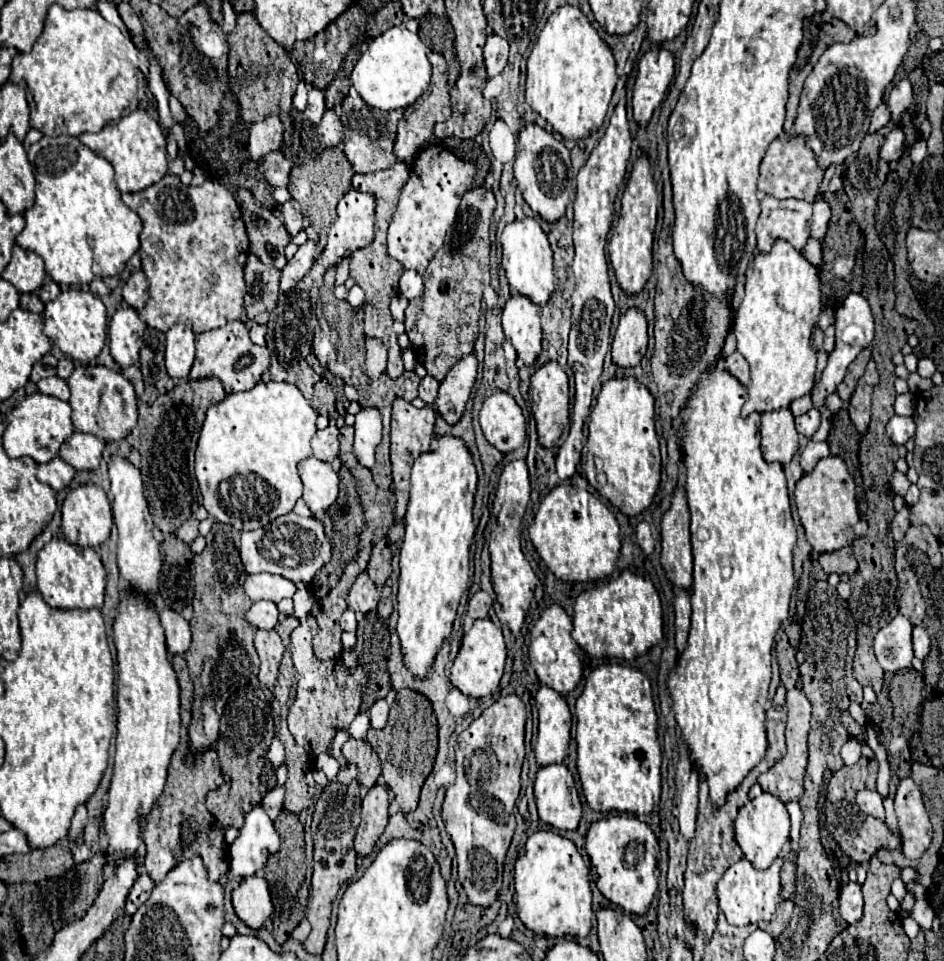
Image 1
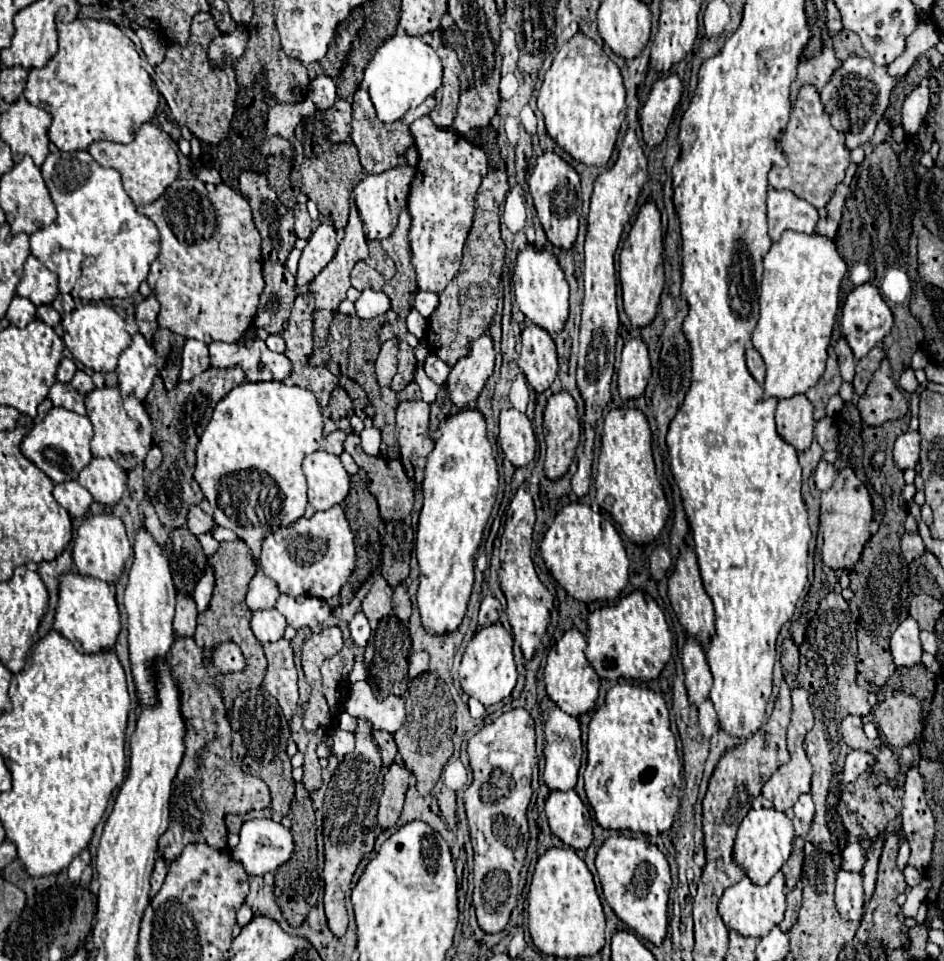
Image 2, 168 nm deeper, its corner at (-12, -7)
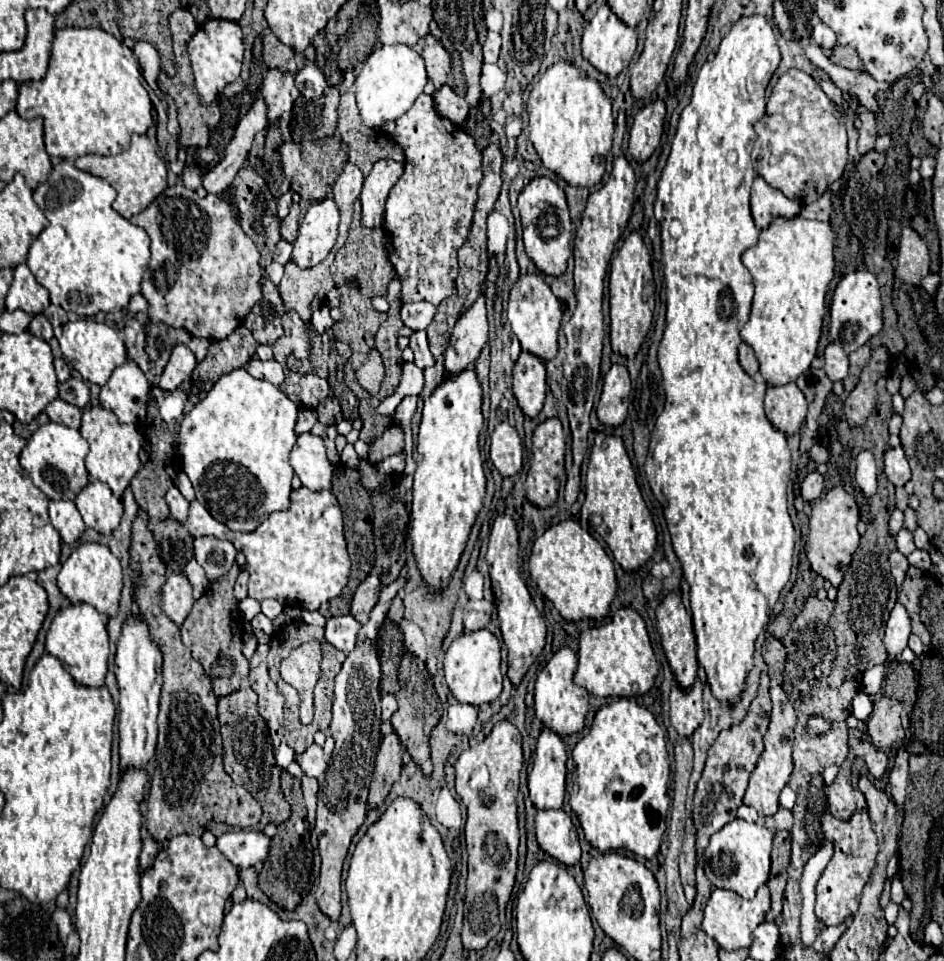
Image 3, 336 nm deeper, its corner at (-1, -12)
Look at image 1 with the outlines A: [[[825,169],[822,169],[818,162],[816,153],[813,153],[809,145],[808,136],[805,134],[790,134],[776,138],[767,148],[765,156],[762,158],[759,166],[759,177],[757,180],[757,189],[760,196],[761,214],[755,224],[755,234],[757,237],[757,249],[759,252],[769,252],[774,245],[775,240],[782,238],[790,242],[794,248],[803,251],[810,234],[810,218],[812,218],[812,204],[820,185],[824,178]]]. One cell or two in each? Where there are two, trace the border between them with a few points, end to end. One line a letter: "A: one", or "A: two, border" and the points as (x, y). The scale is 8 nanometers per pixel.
A: two, border (762, 195), (771, 193), (780, 199), (795, 197), (810, 203)

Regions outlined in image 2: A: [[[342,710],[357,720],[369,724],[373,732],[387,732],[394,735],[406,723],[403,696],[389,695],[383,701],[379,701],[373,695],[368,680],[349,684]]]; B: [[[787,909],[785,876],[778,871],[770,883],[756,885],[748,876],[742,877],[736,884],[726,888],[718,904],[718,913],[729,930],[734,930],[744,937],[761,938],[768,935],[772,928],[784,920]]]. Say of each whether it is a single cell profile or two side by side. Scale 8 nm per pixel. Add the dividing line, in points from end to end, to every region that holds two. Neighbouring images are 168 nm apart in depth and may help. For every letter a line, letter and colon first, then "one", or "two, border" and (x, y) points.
A: one
B: one

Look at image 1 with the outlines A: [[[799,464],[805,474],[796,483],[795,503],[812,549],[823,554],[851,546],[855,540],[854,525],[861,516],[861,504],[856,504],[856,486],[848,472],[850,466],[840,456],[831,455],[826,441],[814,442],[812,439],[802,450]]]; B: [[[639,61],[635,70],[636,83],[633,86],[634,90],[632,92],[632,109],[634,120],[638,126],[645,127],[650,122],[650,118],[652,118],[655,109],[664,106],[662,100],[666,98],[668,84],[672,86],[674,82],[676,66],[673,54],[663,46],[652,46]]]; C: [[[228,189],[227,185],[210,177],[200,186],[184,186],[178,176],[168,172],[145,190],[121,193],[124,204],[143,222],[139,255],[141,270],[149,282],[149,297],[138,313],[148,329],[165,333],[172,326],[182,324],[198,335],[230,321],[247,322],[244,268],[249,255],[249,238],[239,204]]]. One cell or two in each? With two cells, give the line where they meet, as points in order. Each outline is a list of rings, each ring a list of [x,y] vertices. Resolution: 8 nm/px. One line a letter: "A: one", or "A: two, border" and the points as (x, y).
A: two, border (831, 455), (823, 457), (810, 471), (805, 473)
B: one
C: one

